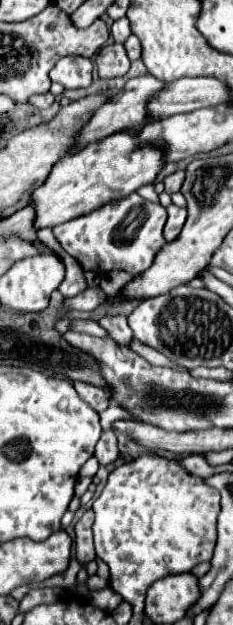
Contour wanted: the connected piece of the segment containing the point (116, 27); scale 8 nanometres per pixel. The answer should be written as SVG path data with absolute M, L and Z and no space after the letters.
M124 16L124 18L116 20L116 22L112 24L110 32L112 32L112 38L114 38L116 42L126 42L126 38L132 34L132 32L130 32L130 24L128 24L128 18Z

